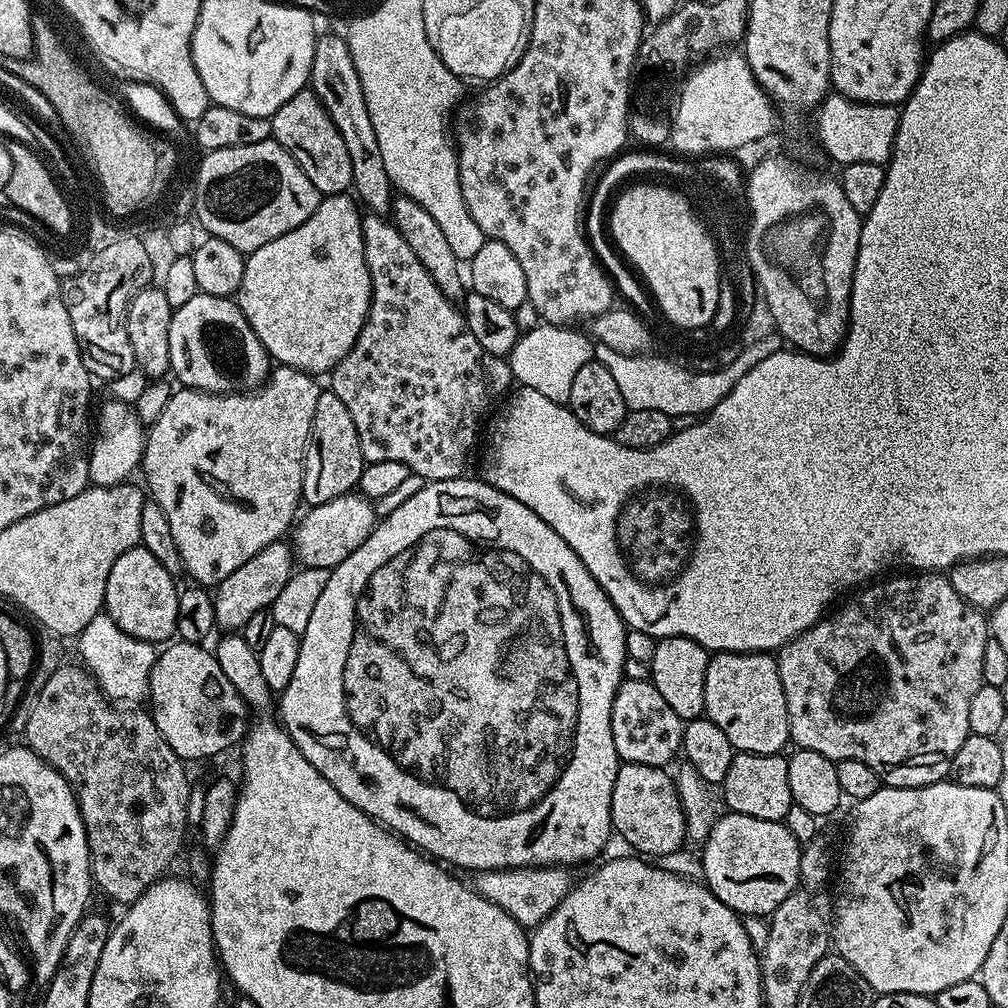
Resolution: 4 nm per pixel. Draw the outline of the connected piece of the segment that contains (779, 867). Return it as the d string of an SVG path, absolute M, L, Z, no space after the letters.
M725 811L717 815L710 834L702 842L704 856L699 857L702 869L703 883L717 896L730 910L740 913L741 917L763 916L771 917L772 911L786 898L801 887L800 878L800 854L802 845L790 834L787 826L778 820L763 820L762 818L750 818L750 814L738 814Z

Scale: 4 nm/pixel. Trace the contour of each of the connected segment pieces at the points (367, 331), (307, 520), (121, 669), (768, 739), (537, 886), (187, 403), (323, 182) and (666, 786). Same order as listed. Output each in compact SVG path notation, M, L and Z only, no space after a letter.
M380 214L365 215L362 230L372 301L354 346L330 373L330 390L338 394L354 421L367 463L402 462L426 482L459 480L465 475L464 467L472 456L480 419L492 403L495 405L513 387L512 367L505 357L482 350L478 338L466 326L463 311L438 290L434 278L418 262L414 250L398 234L391 219Z
M360 494L339 496L325 504L314 504L307 511L295 521L290 539L295 559L306 568L336 568L354 549L362 546L362 542L366 542L378 523L373 501Z
M106 614L96 616L90 622L90 626L86 626L80 631L78 637L80 643L80 660L79 663L92 673L92 677L96 679L96 684L100 691L113 702L124 702L120 700L144 700L148 694L148 683L150 682L150 670L154 666L158 655L157 645L152 644L148 640L139 640L130 634L126 634L122 629L112 621Z
M717 652L709 659L708 665L706 666L706 694L704 695L704 716L710 722L714 722L714 726L718 726L718 730L722 730L722 734L726 734L726 738L730 738L733 749L736 752L749 752L750 754L780 754L785 750L784 747L789 747L790 737L788 734L788 711L786 710L786 694L782 690L782 678L778 674L778 666L776 665L776 656L766 652Z
M545 866L543 868L499 868L489 872L479 873L475 877L474 887L494 906L500 906L514 920L525 928L531 930L546 919L566 898L572 889L574 876L564 866Z
M276 366L269 371L266 379L255 390L243 392L202 392L199 388L181 387L173 391L170 402L166 402L166 410L147 429L144 442L145 457L160 456L160 493L158 499L162 510L166 510L166 518L170 518L170 530L174 533L174 542L178 545L178 554L184 563L184 572L192 575L197 585L215 586L220 584L242 562L250 562L258 550L270 546L274 541L281 539L293 527L298 513L302 508L302 474L304 473L304 448L308 444L310 426L314 422L314 406L322 391L321 385L316 385L315 375L299 372L296 368Z
M305 90L294 94L290 102L286 102L270 117L272 122L271 139L277 140L302 166L302 174L314 182L321 197L338 196L347 193L352 188L350 174L350 153L346 150L346 142L342 142L342 134L338 134L338 126L326 114L322 102L316 93Z
M621 763L618 778L614 778L612 827L633 848L629 848L633 853L648 858L679 852L686 844L684 811L680 806L676 782L666 773L664 768Z

